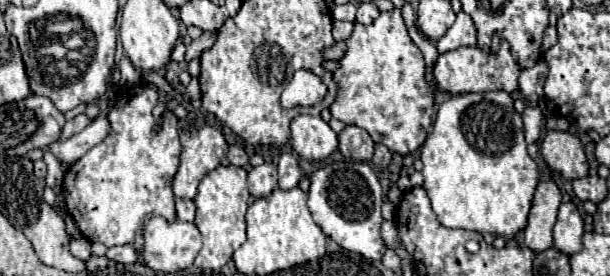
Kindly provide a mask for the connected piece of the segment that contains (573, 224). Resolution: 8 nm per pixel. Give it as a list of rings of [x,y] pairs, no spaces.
[[[573,201],[561,203],[557,223],[553,227],[553,247],[565,255],[579,253],[583,243],[583,219]]]

